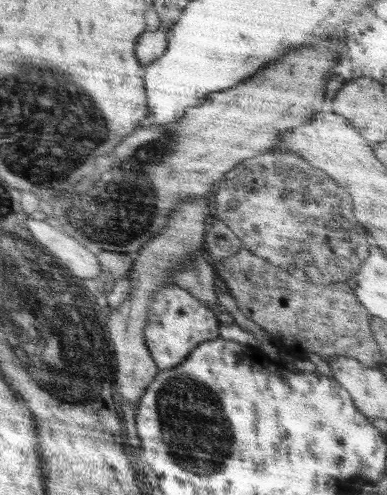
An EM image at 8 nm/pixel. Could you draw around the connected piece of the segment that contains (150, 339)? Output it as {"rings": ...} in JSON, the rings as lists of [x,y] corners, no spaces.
{"rings":[[[166,281],[148,301],[148,321],[144,327],[144,341],[159,370],[168,370],[182,364],[188,354],[198,344],[220,338],[218,313],[200,299],[194,297],[188,289],[174,282]]]}

